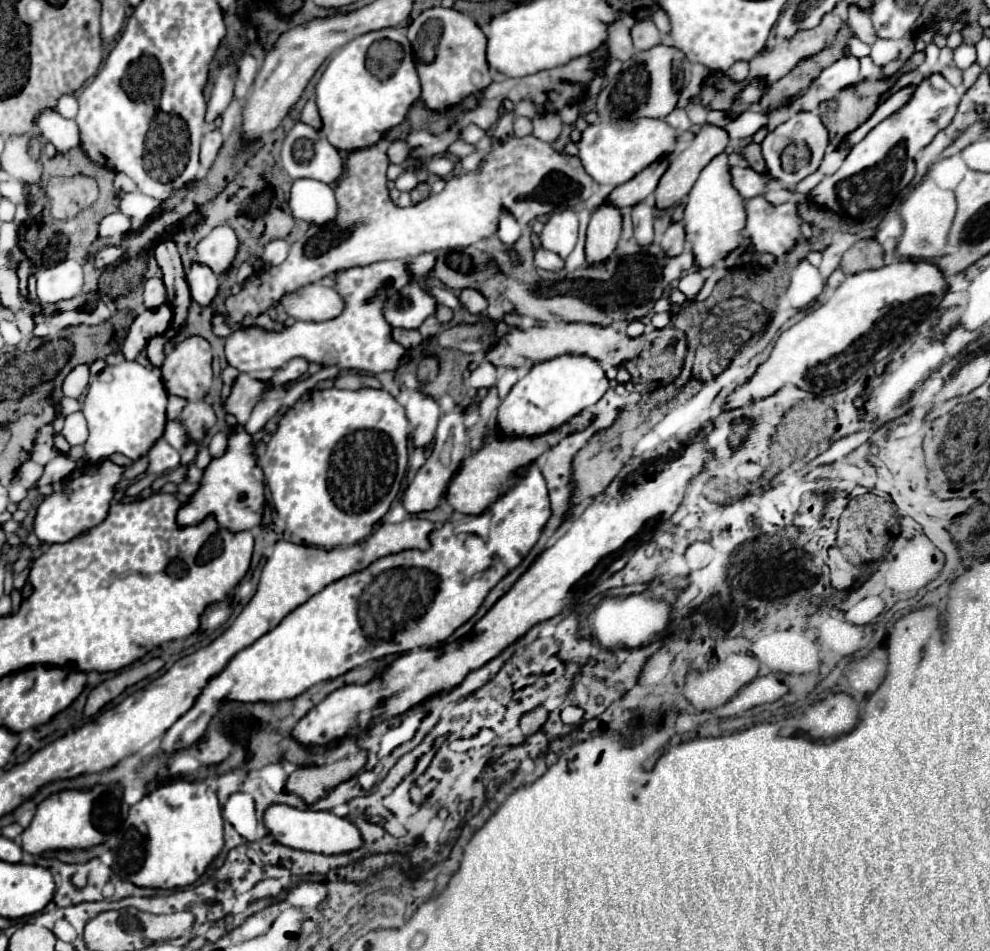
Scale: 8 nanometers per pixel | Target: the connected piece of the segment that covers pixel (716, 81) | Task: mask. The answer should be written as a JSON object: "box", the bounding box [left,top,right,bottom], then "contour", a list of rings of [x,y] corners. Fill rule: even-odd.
{"box":[700,75,746,111],"contour":[[[710,75],[710,83],[706,87],[702,87],[702,93],[700,93],[700,99],[702,99],[702,105],[712,111],[712,109],[728,109],[732,105],[732,99],[734,95],[744,87],[746,83],[740,81],[732,81],[728,79],[726,75],[720,75],[720,77],[714,77]]]}

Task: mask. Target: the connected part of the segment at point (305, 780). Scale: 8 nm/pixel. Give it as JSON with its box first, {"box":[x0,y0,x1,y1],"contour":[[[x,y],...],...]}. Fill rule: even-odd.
{"box":[286,749,368,803],"contour":[[[360,749],[354,757],[342,757],[330,765],[322,767],[298,767],[286,783],[286,789],[300,795],[306,803],[322,799],[338,783],[354,777],[366,763],[368,751]]]}

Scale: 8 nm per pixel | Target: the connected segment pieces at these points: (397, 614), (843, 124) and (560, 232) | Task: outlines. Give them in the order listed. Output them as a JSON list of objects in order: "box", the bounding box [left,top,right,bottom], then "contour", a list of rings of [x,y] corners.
[{"box":[162,461,550,753],"contour":[[[536,461],[524,467],[524,471],[518,475],[518,481],[502,497],[498,497],[488,507],[488,511],[490,511],[490,531],[486,539],[470,531],[450,533],[446,537],[442,533],[432,531],[430,547],[426,551],[406,549],[394,555],[386,555],[374,561],[364,571],[342,577],[330,583],[328,587],[324,587],[322,591],[318,591],[316,595],[312,595],[306,603],[302,603],[292,613],[288,613],[280,621],[280,625],[276,625],[272,631],[262,635],[250,647],[242,649],[220,675],[208,681],[202,695],[196,699],[194,707],[166,731],[162,741],[162,751],[174,753],[176,749],[194,745],[204,735],[210,717],[218,711],[218,707],[226,699],[244,701],[244,703],[256,703],[256,701],[274,703],[282,699],[294,699],[300,693],[308,691],[312,685],[340,677],[346,671],[364,665],[366,661],[386,655],[398,655],[416,647],[432,649],[444,643],[460,625],[464,625],[478,611],[488,591],[508,571],[512,571],[536,545],[542,527],[550,517],[548,491]]]},{"box":[818,79,890,145],"contour":[[[890,79],[862,81],[844,87],[836,99],[826,99],[820,103],[818,111],[822,123],[830,131],[830,141],[840,145],[844,135],[852,133],[862,121],[866,121],[874,111],[880,95],[890,89]]]},{"box":[540,211,578,259],"contour":[[[558,211],[550,215],[540,233],[540,243],[544,249],[554,251],[566,259],[576,247],[578,239],[578,215],[574,211]]]}]

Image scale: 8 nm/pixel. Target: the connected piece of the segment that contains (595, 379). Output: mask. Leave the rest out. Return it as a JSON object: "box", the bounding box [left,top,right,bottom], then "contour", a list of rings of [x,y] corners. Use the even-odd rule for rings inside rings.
{"box":[498,353,610,437],"contour":[[[576,353],[558,355],[556,359],[536,363],[528,375],[512,387],[498,409],[498,425],[506,435],[516,437],[548,433],[566,423],[572,415],[580,413],[584,407],[594,405],[608,391],[608,387],[610,381],[600,361]]]}

